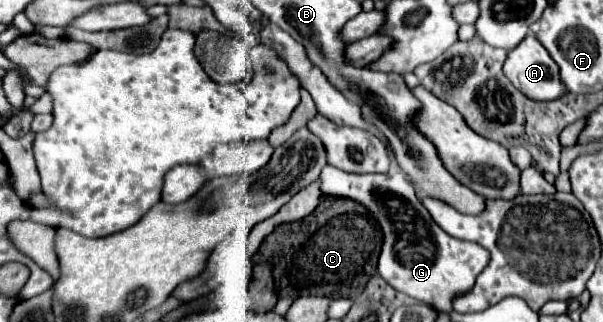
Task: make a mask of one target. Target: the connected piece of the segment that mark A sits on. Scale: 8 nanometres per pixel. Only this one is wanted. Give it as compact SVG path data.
M531 34L507 54L503 72L519 92L533 100L555 100L565 94L557 64Z

